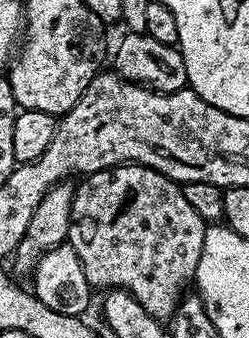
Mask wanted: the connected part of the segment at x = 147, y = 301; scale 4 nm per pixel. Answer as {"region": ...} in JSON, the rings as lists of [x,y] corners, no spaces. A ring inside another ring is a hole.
{"region":[[[124,163],[88,175],[76,186],[67,237],[92,288],[127,291],[152,317],[167,321],[183,302],[186,287],[192,286],[206,232],[203,219],[185,201],[180,184],[138,163]]]}

